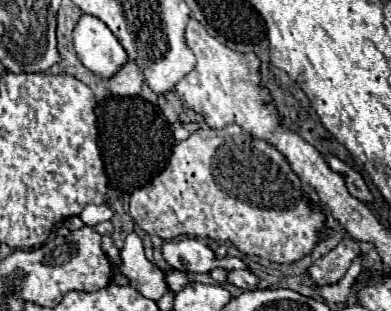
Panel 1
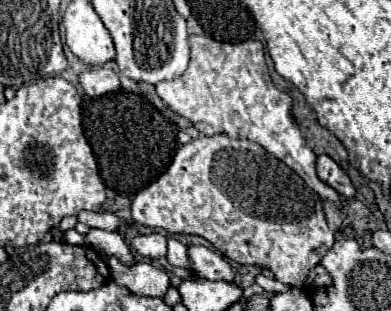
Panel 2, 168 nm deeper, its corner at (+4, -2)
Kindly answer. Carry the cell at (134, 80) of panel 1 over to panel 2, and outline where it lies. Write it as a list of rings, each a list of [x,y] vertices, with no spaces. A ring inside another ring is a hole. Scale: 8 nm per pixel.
[[[99,67],[81,73],[81,85],[89,97],[101,97],[105,93],[117,93],[121,89],[117,73],[109,67]]]

